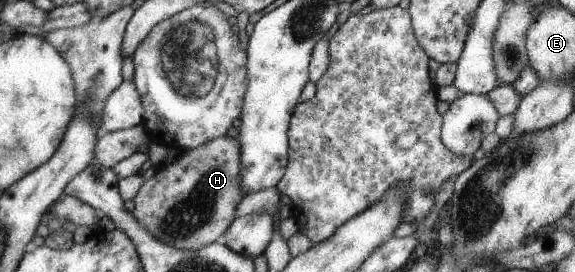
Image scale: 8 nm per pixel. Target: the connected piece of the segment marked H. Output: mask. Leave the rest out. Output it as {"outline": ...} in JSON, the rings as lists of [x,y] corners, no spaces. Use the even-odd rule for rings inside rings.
{"outline":[[[227,135],[207,141],[194,149],[179,150],[170,164],[156,168],[149,180],[143,180],[135,197],[129,201],[133,218],[163,244],[178,249],[197,250],[220,241],[226,228],[235,220],[236,206],[243,198],[240,187],[240,146],[237,139]]]}

